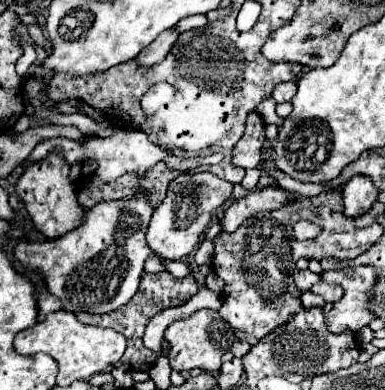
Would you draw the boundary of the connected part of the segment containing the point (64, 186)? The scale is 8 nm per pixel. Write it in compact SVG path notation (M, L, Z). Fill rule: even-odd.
M50 153L44 161L30 165L22 173L16 189L20 189L20 199L24 201L24 207L32 217L36 229L48 239L58 239L84 221L84 209L80 207L76 189L70 181L70 165L60 153Z

